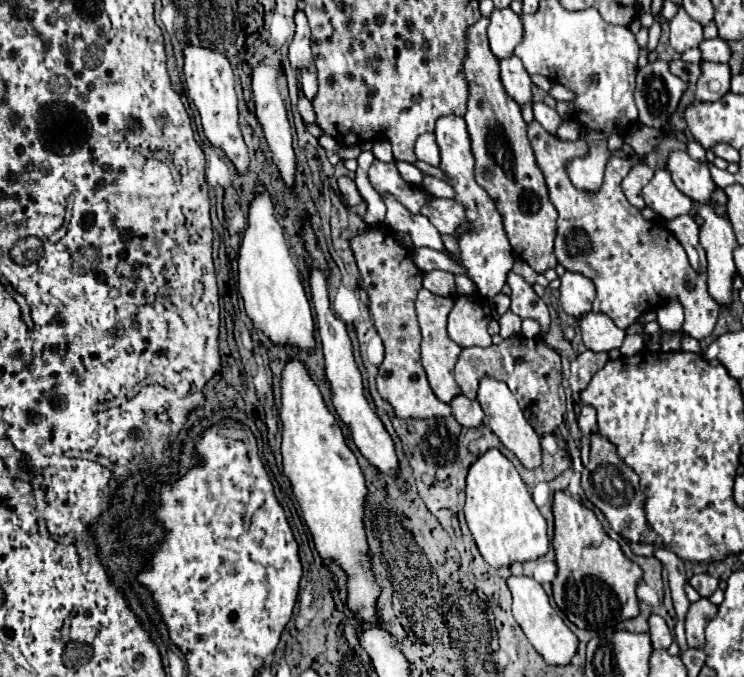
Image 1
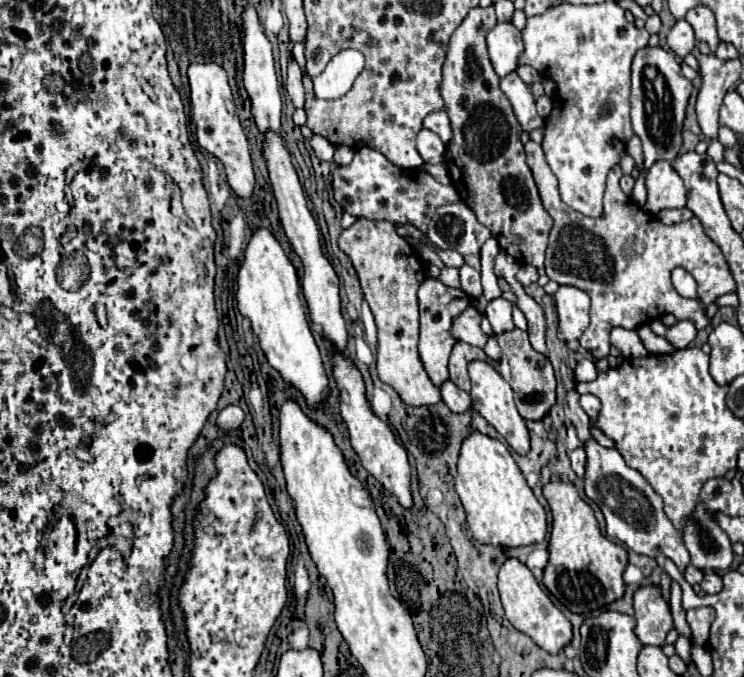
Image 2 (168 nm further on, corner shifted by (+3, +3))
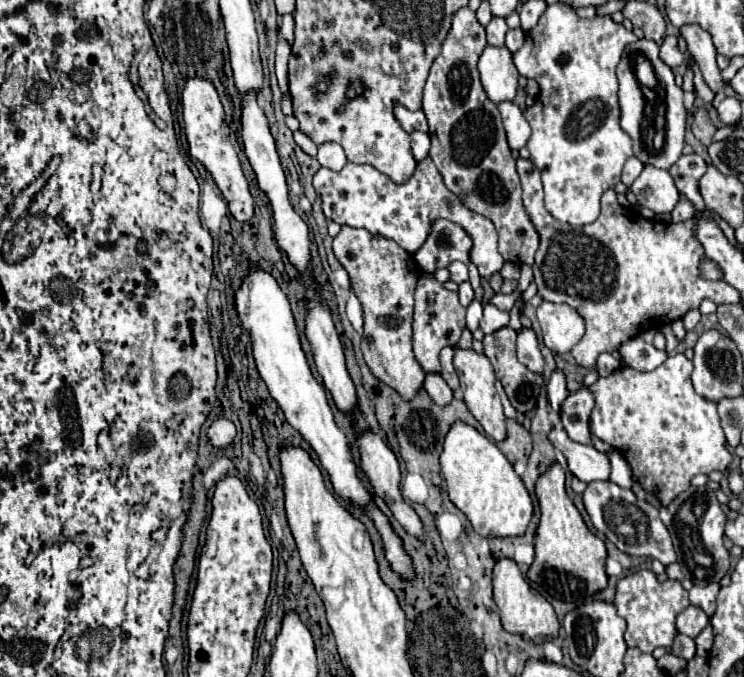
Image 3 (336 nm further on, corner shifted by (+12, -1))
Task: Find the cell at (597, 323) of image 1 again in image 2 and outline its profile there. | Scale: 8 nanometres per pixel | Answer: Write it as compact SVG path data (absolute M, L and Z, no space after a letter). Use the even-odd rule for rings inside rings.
M613 329L611 343L623 353L623 357L647 357L647 355L651 355L651 351L643 345L637 331Z

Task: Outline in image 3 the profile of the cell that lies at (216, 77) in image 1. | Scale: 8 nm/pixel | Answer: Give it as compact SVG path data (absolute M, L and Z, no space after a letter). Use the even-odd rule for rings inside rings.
M200 77L188 79L184 85L184 93L182 93L182 105L184 105L184 131L186 131L190 155L196 157L210 171L218 189L226 197L234 219L248 221L254 215L254 203L252 203L252 195L248 191L248 183L242 173L238 155L236 155L230 135L226 131L224 109L222 109L216 87L208 79L200 79Z

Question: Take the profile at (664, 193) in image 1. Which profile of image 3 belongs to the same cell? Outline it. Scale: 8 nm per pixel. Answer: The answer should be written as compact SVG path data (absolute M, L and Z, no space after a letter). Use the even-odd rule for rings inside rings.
M644 165L644 171L632 183L630 191L642 207L652 209L656 215L670 213L680 199L672 175L654 165Z

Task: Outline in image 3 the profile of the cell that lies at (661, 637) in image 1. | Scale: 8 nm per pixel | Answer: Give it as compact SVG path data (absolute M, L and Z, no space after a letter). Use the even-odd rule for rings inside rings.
M640 569L618 581L614 605L618 609L618 615L624 617L628 623L628 629L624 633L626 645L638 647L644 653L652 653L656 647L670 649L676 635L674 619L690 605L690 601L686 601L686 589L680 585L680 581L666 579L664 583L658 583L652 571Z

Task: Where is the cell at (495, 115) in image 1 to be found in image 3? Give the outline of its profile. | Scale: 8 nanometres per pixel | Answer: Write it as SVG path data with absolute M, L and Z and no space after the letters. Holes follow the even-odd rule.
M462 7L454 19L452 27L442 43L440 55L434 59L426 87L424 87L424 99L422 99L422 111L428 117L430 125L430 139L432 139L432 149L430 149L430 159L434 161L436 169L440 171L446 187L460 197L462 205L468 207L474 213L480 213L482 217L490 219L498 231L498 247L500 255L504 261L510 261L514 265L534 265L534 253L538 249L538 233L536 227L532 225L524 205L522 205L522 187L520 179L514 167L514 157L510 153L504 125L500 119L498 105L488 99L484 93L484 87L480 83L480 73L476 69L478 57L482 49L486 47L486 31L478 23L476 13L470 11L468 7Z

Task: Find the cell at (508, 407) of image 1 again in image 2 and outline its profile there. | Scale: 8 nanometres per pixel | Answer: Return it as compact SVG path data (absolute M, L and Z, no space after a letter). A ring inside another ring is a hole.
M471 361L467 369L471 377L473 409L477 409L487 419L487 423L491 423L519 455L529 453L529 431L525 427L525 419L517 413L517 407L513 403L511 385L487 361Z

